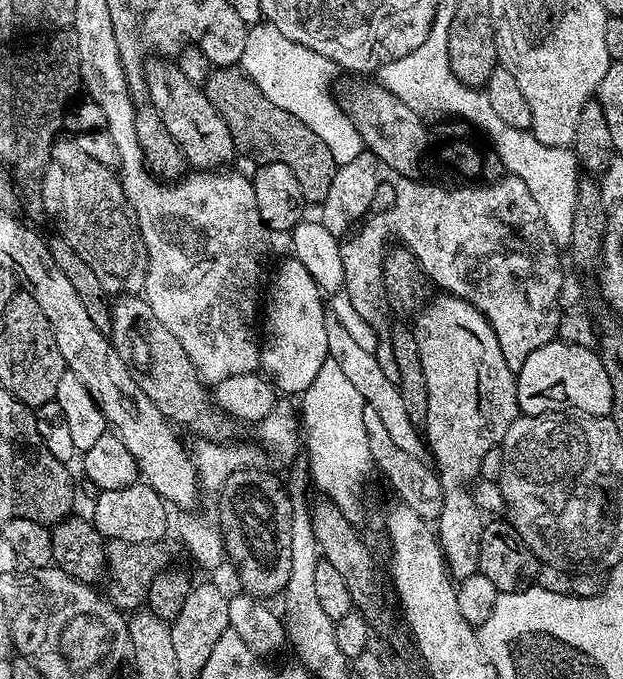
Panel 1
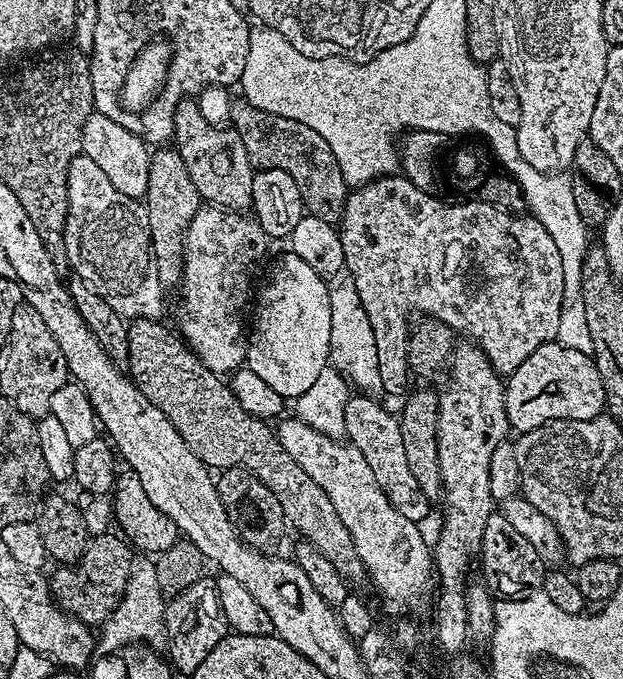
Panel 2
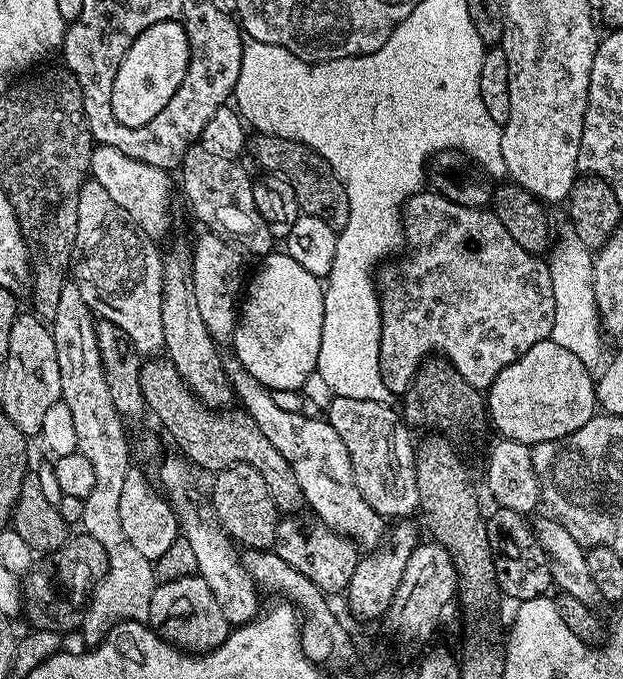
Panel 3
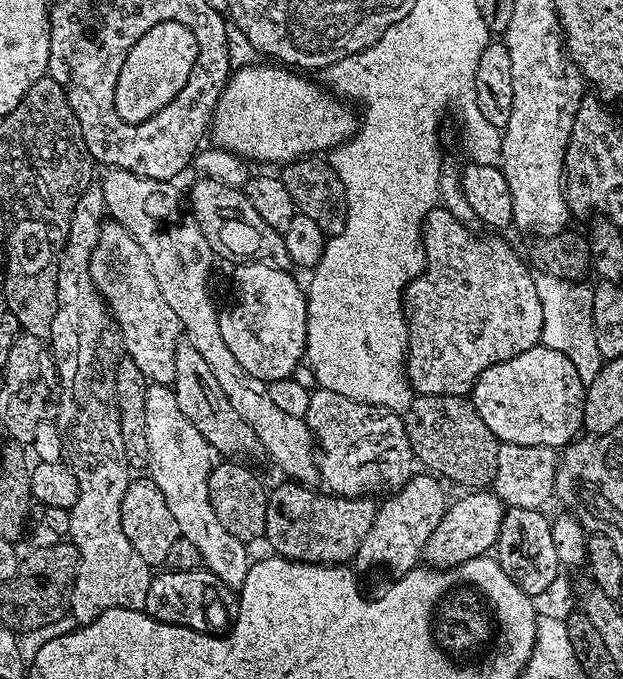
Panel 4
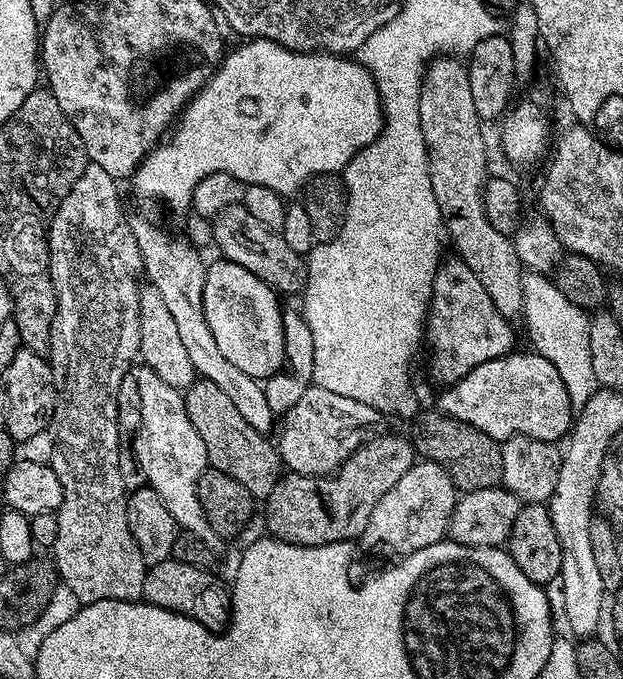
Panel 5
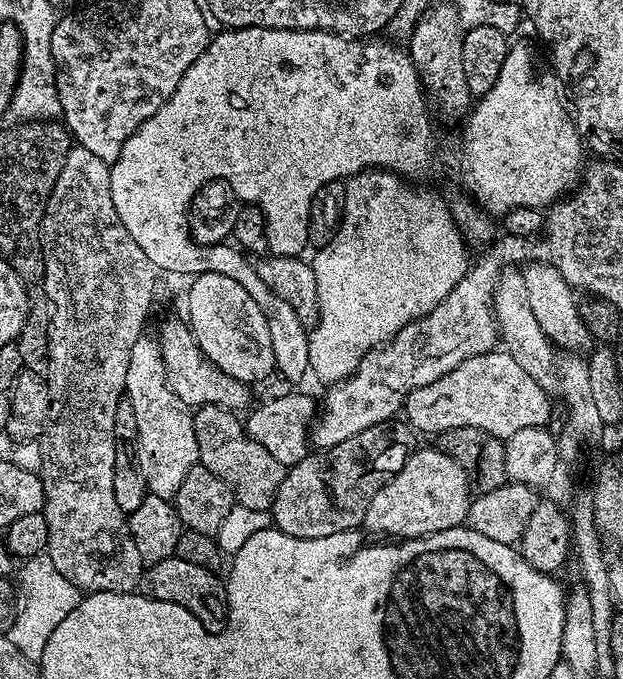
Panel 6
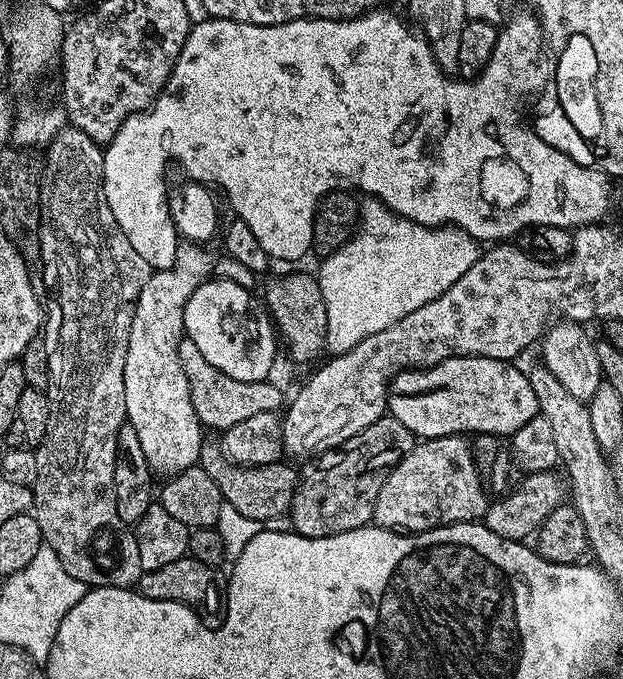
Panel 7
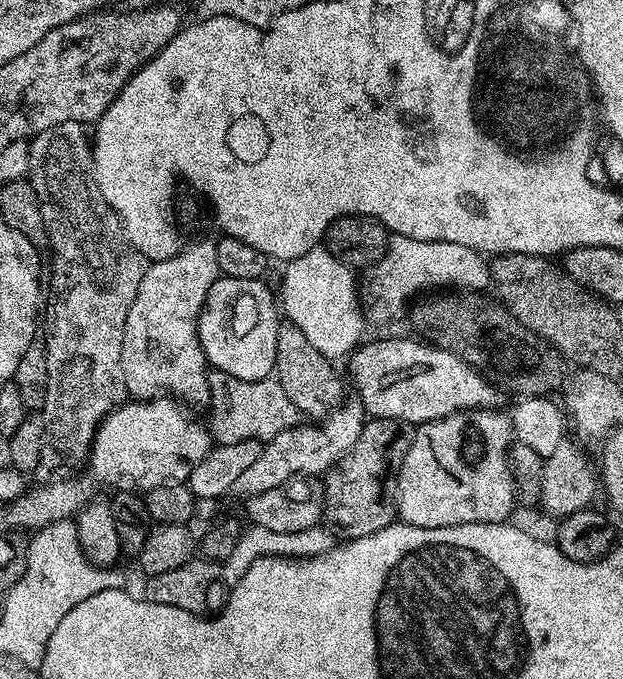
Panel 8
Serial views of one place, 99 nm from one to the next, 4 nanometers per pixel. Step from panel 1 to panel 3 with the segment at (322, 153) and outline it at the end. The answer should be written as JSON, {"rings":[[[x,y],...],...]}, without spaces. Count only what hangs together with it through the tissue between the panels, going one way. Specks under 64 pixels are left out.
{"rings":[[[263,134],[255,137],[256,145],[251,145],[250,152],[256,155],[258,163],[264,167],[265,173],[273,176],[283,176],[294,186],[294,198],[298,198],[298,206],[305,217],[326,222],[326,226],[342,229],[346,226],[346,218],[350,218],[350,202],[346,198],[346,190],[334,174],[334,170],[314,149],[277,136]]]}

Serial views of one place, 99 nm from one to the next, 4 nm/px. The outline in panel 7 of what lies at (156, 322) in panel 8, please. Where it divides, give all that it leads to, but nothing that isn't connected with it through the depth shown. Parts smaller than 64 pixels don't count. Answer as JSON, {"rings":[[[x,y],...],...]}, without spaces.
{"rings":[[[185,243],[175,249],[174,259],[169,268],[153,271],[152,277],[142,286],[140,297],[130,322],[130,340],[126,346],[126,366],[124,367],[124,393],[126,394],[126,420],[134,426],[138,442],[142,442],[142,454],[146,454],[153,473],[161,477],[177,476],[182,470],[193,467],[199,461],[202,441],[202,425],[192,405],[190,382],[182,366],[180,350],[185,339],[184,311],[190,296],[198,286],[202,286],[213,275],[214,256],[207,247]]]}

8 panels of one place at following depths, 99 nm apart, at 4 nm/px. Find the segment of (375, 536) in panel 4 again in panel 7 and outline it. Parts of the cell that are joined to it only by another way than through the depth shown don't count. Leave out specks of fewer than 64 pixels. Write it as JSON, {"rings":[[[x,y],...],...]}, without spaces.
{"rings":[[[463,435],[439,436],[433,440],[421,439],[394,466],[390,478],[382,486],[382,494],[378,494],[375,523],[381,528],[403,530],[405,533],[429,532],[431,528],[445,528],[447,524],[466,524],[483,521],[490,503],[489,493],[480,481],[476,469],[474,448],[468,444]]]}

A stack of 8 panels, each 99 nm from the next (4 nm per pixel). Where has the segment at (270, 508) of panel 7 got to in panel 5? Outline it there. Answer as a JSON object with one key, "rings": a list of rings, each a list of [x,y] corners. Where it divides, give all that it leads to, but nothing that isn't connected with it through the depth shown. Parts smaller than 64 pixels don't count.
{"rings":[[[197,379],[183,393],[186,414],[190,422],[194,422],[194,430],[206,442],[206,454],[209,465],[217,468],[222,474],[230,474],[234,482],[239,482],[250,490],[250,494],[260,502],[268,499],[270,490],[280,481],[282,461],[277,445],[268,441],[269,437],[263,432],[254,430],[238,409],[230,402],[229,396],[214,382]]]}

